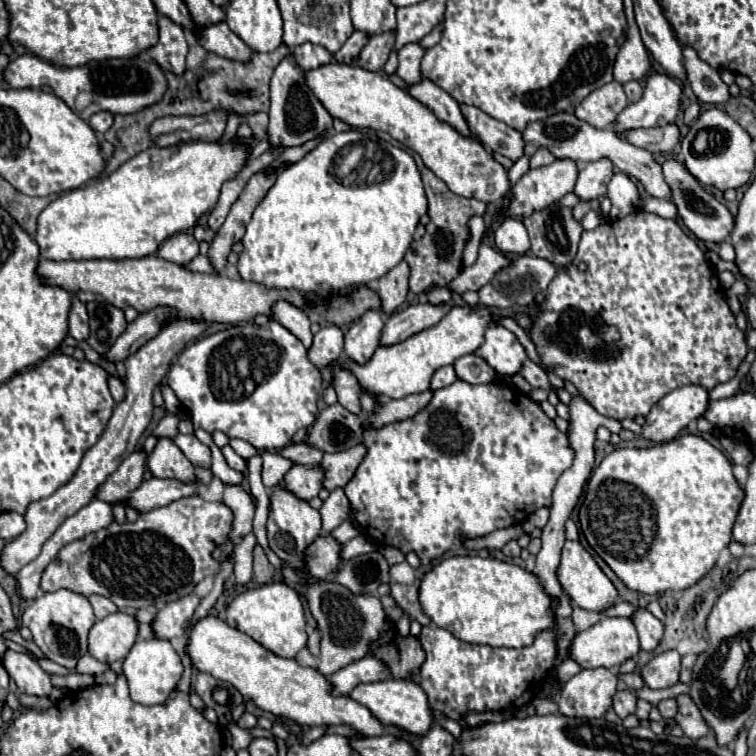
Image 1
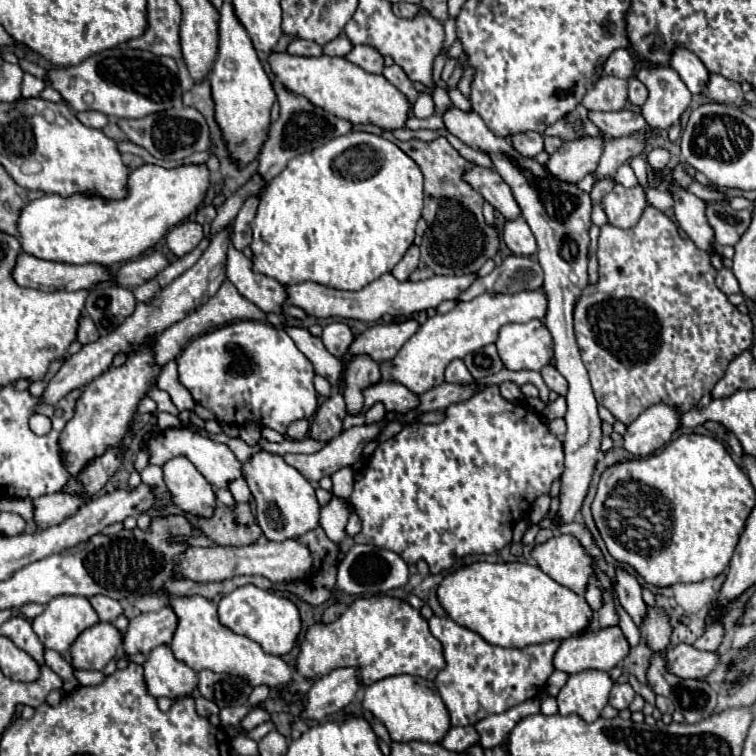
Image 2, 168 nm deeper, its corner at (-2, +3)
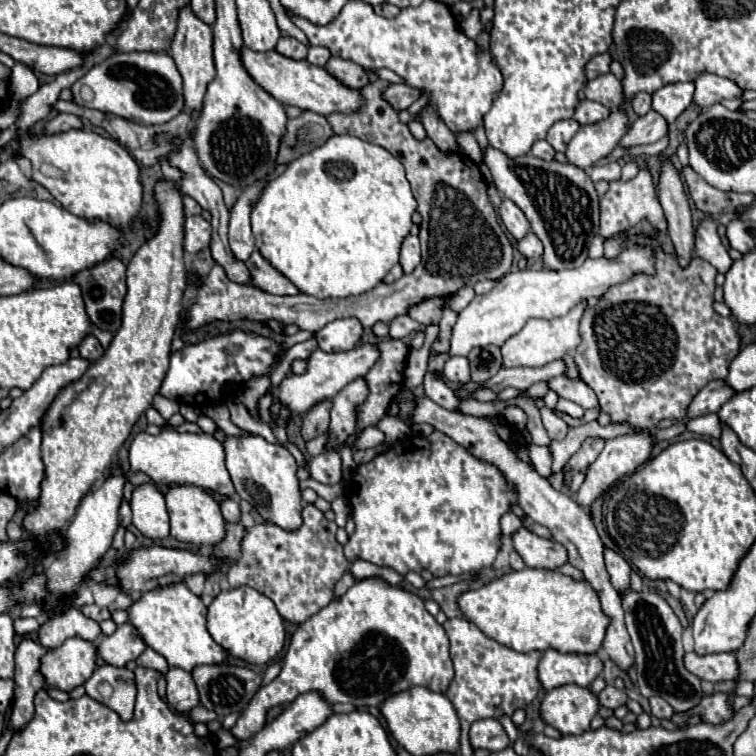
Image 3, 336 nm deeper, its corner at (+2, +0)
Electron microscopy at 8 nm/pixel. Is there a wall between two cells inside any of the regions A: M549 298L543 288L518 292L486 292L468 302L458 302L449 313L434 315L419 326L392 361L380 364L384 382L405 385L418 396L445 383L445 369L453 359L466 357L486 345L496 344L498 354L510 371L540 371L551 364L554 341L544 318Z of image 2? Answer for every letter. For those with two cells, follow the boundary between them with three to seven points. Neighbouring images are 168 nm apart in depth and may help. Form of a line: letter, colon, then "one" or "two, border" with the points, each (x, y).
A: two, border (543, 320), (532, 318), (526, 322), (510, 322), (500, 329), (495, 340), (496, 343)

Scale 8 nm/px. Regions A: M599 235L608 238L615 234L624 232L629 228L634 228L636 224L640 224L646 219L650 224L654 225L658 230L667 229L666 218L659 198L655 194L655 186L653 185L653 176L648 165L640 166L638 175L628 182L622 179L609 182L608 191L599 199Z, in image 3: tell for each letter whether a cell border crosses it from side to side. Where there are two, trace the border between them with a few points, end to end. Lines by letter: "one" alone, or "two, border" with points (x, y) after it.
A: one

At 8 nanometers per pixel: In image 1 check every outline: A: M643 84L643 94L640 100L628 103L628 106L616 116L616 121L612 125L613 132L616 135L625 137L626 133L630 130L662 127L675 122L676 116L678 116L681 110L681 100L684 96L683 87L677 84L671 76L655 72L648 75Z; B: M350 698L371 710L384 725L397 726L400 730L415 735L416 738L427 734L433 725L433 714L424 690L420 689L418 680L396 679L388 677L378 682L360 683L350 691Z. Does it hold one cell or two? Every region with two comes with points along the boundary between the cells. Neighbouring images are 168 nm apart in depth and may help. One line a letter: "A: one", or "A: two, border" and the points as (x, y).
A: one
B: one

